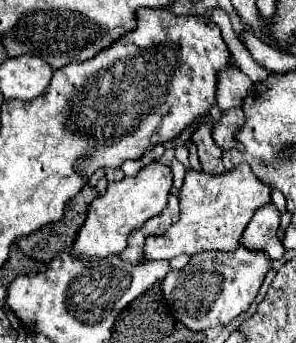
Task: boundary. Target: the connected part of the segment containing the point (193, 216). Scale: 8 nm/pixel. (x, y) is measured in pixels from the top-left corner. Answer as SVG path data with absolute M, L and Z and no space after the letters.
M240 163L222 175L198 173L190 169L180 189L180 219L172 225L172 229L168 229L168 233L148 237L144 253L148 259L170 261L182 253L196 255L202 251L236 251L246 225L260 207L268 205L270 193L270 185L260 181L248 163Z

